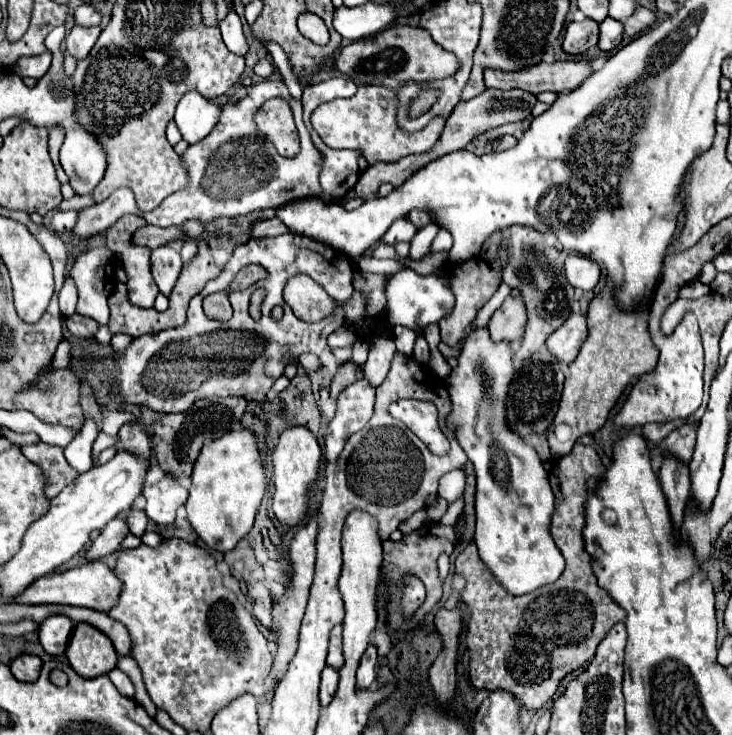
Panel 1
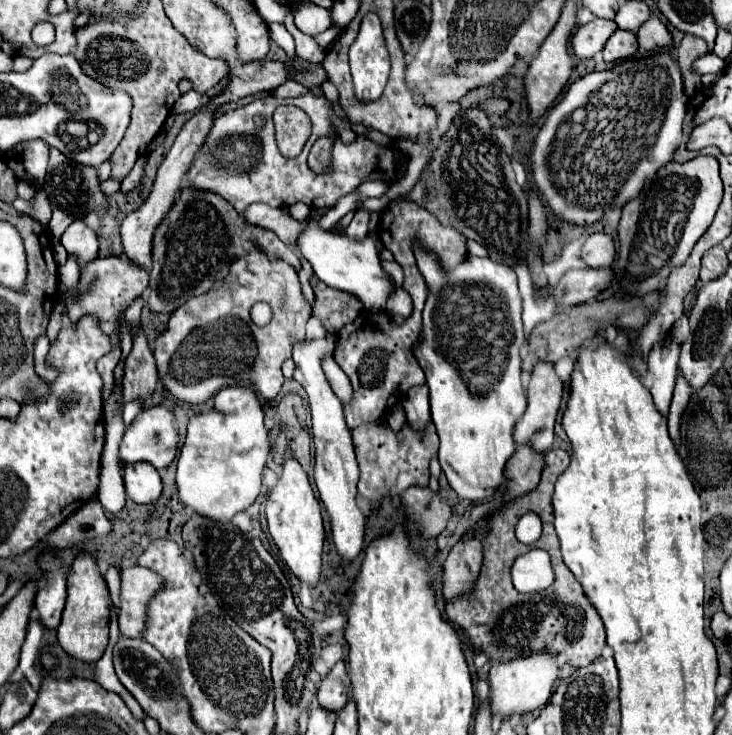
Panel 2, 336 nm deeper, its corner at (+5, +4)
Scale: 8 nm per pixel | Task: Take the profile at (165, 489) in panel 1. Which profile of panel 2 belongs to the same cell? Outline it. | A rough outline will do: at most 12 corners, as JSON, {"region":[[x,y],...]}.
{"region":[[121,462],[127,496],[153,504],[159,472],[149,462]]}

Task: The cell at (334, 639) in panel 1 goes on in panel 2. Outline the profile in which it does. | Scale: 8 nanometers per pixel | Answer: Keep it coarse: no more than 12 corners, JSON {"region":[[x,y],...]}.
{"region":[[343,662],[321,680],[319,706],[339,714],[349,700]]}

